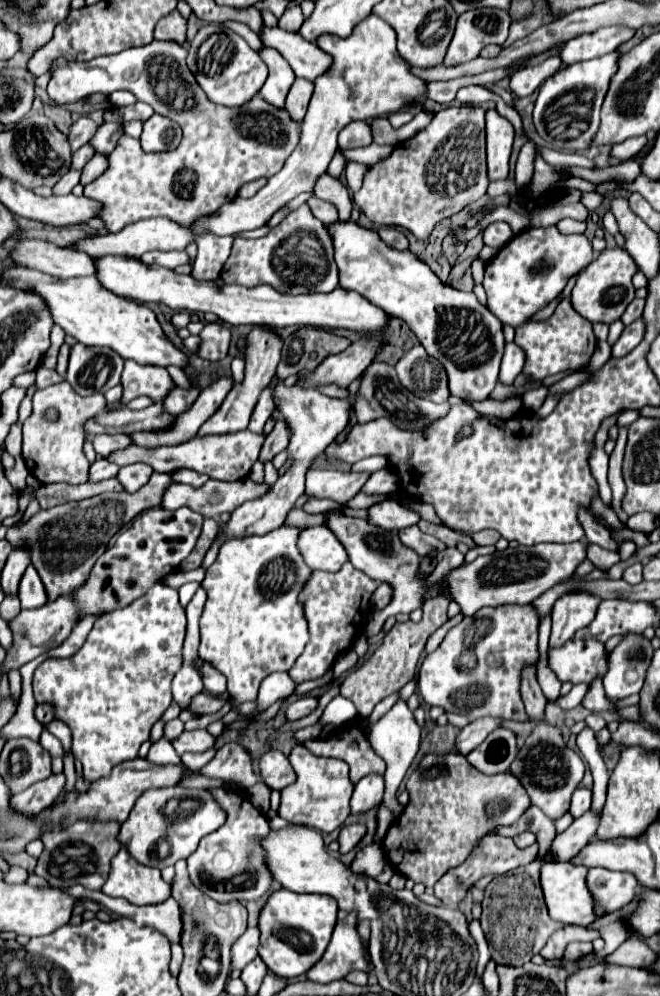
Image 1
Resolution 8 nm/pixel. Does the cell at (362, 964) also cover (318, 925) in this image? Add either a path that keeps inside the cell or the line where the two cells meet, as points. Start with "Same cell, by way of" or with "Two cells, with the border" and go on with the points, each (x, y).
Two cells, with the border (306, 974), (323, 956), (327, 945), (331, 942), (332, 932), (338, 921)

